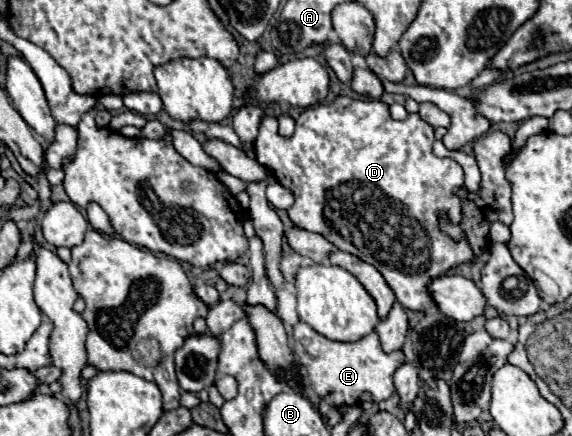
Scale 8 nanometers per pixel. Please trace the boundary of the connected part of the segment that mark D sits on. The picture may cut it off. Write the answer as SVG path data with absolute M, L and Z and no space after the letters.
M338 96L334 102L330 104L318 104L318 106L312 106L312 108L306 108L298 120L296 120L296 132L292 134L292 138L284 138L278 134L278 128L276 128L276 120L274 116L266 116L260 124L260 134L256 138L256 156L258 156L258 162L262 166L266 166L282 186L286 186L288 190L292 190L296 202L290 206L288 210L288 216L290 220L304 228L304 230L310 230L310 232L318 232L322 234L328 242L332 242L338 250L342 252L350 252L354 256L358 256L360 260L372 264L374 268L378 268L378 272L384 276L386 284L392 288L396 300L400 304L404 304L404 308L410 308L410 310L420 310L420 312L426 312L432 304L432 298L428 296L428 284L438 278L440 274L444 274L446 270L450 270L452 266L456 264L464 264L464 262L472 262L472 250L470 250L470 244L464 240L452 240L450 236L444 236L438 228L436 228L436 212L440 210L446 210L446 214L450 216L452 222L460 220L460 210L462 210L462 204L456 196L456 190L464 186L464 170L462 166L452 160L452 158L436 158L432 154L432 142L434 142L434 128L424 122L418 114L410 114L406 120L394 120L390 116L390 110L388 110L388 104L386 102L380 102L380 100L358 100L358 98L348 98L348 96Z

